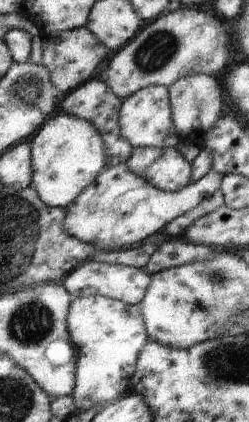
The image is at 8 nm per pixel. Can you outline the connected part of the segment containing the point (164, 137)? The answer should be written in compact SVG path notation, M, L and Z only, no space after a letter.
M167 86L144 87L123 100L119 107L118 125L122 139L132 147L174 148L182 140L172 121Z

